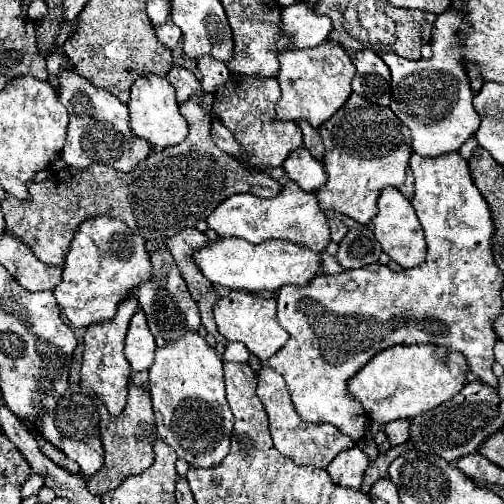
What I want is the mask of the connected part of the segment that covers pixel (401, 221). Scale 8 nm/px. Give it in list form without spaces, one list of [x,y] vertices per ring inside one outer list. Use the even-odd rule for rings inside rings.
[[[384,188],[378,196],[378,214],[372,218],[374,224],[374,236],[378,238],[378,242],[382,244],[382,250],[390,256],[390,260],[394,260],[396,264],[400,264],[402,268],[414,268],[418,264],[424,262],[424,254],[426,254],[426,242],[422,236],[422,226],[418,222],[418,216],[410,204],[408,198],[404,198],[398,188]]]

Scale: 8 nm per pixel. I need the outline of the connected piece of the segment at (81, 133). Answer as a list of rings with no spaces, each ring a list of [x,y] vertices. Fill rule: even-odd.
[[[62,70],[58,98],[70,116],[66,144],[60,154],[68,166],[84,170],[92,164],[108,164],[120,172],[128,172],[150,154],[148,144],[142,138],[132,138],[132,132],[128,130],[128,106],[108,90],[92,86],[76,70]]]

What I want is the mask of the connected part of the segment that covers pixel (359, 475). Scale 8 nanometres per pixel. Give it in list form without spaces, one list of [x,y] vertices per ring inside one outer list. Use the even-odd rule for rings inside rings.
[[[356,446],[352,450],[344,450],[344,454],[338,454],[326,468],[332,482],[344,488],[360,490],[364,472],[368,468],[368,458],[364,458],[364,452]]]

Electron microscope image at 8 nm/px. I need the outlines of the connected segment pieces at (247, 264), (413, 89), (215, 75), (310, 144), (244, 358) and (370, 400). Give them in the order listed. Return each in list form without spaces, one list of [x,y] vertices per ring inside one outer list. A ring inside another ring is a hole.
[[[218,238],[214,242],[208,242],[206,246],[192,252],[192,262],[212,284],[226,286],[230,290],[242,288],[248,292],[258,292],[258,290],[276,292],[286,284],[306,286],[312,278],[320,274],[322,268],[318,252],[304,250],[292,242],[266,240],[254,246],[242,238]]]
[[[446,10],[434,22],[432,30],[432,48],[434,56],[430,60],[406,60],[394,52],[378,52],[384,64],[390,68],[392,74],[392,102],[390,110],[400,118],[402,124],[410,128],[412,134],[412,152],[422,158],[436,158],[444,154],[458,152],[460,146],[478,130],[480,116],[472,106],[472,90],[468,86],[468,76],[462,68],[462,48],[460,48],[460,30],[464,28],[464,16],[456,10]]]
[[[212,56],[200,58],[198,70],[202,74],[202,90],[204,92],[216,92],[216,88],[222,86],[230,76],[226,64],[220,62],[220,60],[214,60]]]
[[[300,120],[298,122],[300,130],[302,130],[302,138],[304,138],[304,148],[316,158],[316,160],[322,160],[324,156],[324,144],[320,140],[320,134],[314,126],[310,126],[306,120]]]
[[[228,342],[222,360],[224,362],[248,362],[248,356],[250,352],[242,342]]]
[[[390,346],[348,380],[348,394],[362,404],[368,418],[388,424],[392,420],[410,420],[416,414],[440,406],[460,392],[466,374],[468,366],[464,356],[444,350],[442,346]]]

